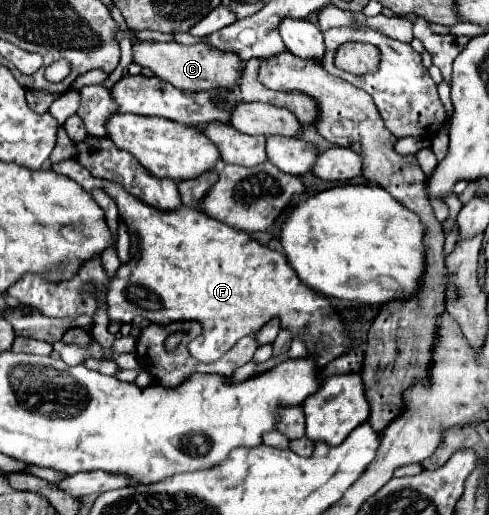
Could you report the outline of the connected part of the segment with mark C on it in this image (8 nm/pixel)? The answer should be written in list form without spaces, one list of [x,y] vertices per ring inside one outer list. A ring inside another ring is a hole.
[[[136,42],[132,46],[132,62],[142,68],[150,68],[154,76],[174,84],[180,90],[210,90],[210,88],[234,88],[242,74],[242,60],[234,54],[218,52],[206,44],[182,46],[178,42]]]

